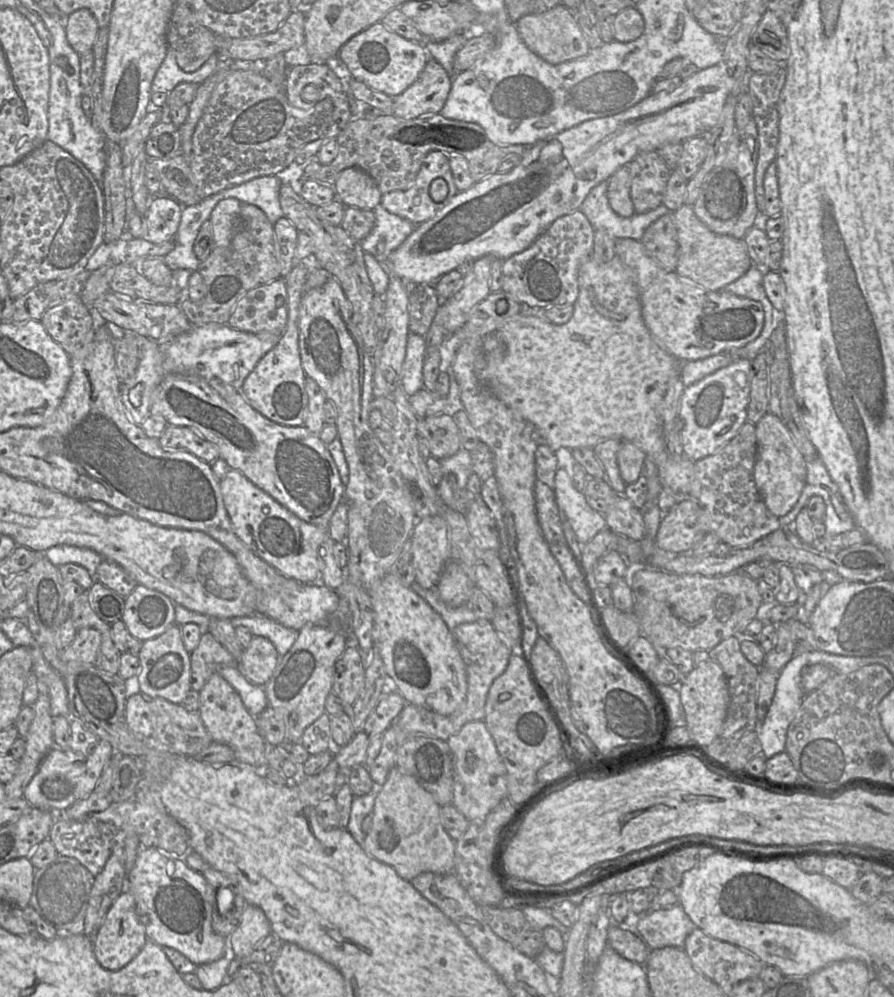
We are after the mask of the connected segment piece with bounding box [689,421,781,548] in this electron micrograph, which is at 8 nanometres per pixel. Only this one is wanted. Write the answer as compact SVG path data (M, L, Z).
M746 421L733 439L712 455L695 462L695 473L690 485L689 496L694 497L706 514L708 532L714 532L731 548L747 547L778 530L779 518L764 504L754 481L754 467L757 460L756 424Z

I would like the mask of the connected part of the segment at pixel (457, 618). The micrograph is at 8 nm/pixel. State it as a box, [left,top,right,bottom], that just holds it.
[411,581,478,630]

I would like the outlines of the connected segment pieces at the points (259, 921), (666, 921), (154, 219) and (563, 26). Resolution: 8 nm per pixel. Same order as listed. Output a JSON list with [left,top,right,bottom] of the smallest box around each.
[[229,904,271,957],[619,903,696,950],[142,196,182,244],[515,6,590,65]]

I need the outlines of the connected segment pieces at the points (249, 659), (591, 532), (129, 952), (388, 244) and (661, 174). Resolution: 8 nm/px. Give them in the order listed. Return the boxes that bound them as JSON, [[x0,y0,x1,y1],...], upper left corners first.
[[237,636,279,687],[553,470,607,546],[93,891,147,971],[360,204,416,264],[626,151,671,214]]

